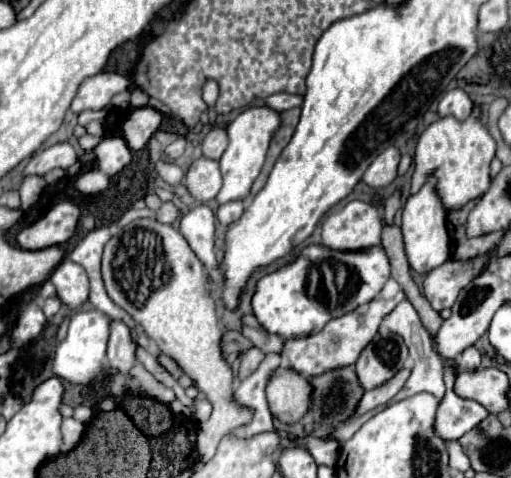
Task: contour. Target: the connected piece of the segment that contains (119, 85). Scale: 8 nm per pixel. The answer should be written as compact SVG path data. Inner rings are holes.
M97 73L95 77L89 77L81 83L71 109L75 113L83 109L103 109L109 105L111 97L125 91L129 87L127 77L117 75L117 73Z

